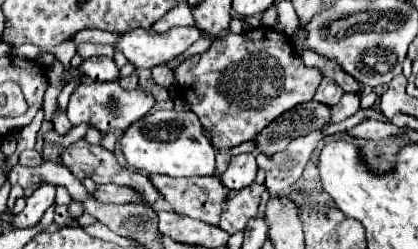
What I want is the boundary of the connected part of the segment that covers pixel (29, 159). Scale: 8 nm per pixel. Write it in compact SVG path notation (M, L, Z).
M23 150L19 154L19 164L21 166L39 166L41 164L41 154L37 150Z

